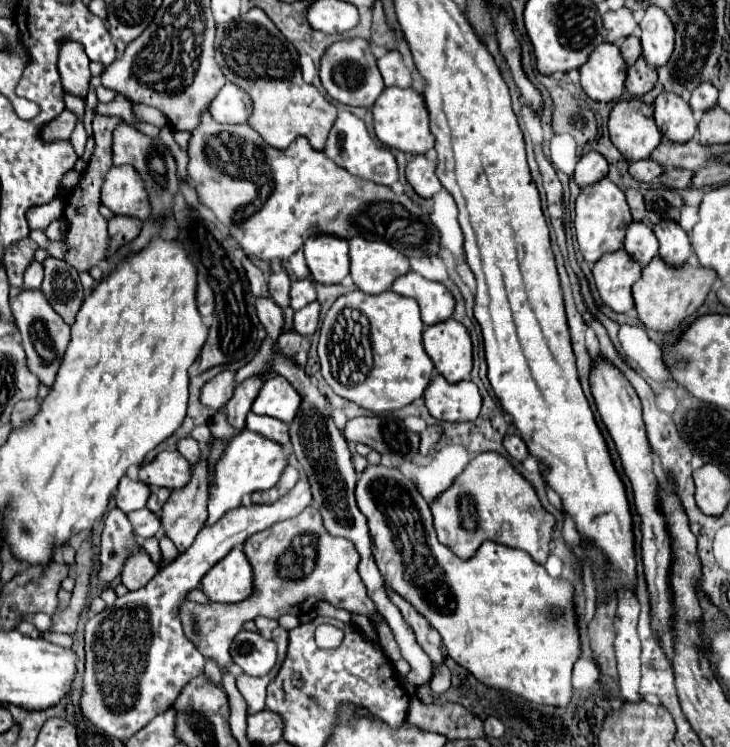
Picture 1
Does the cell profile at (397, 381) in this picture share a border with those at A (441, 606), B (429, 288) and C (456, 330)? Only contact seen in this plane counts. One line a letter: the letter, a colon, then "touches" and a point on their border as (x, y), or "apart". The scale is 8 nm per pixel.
A: apart
B: touches (414, 300)
C: touches (426, 351)

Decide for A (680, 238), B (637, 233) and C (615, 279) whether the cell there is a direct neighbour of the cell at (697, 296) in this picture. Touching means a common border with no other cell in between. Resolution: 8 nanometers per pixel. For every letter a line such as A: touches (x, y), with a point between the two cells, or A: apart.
A: touches (670, 265)
B: touches (649, 262)
C: touches (633, 286)

